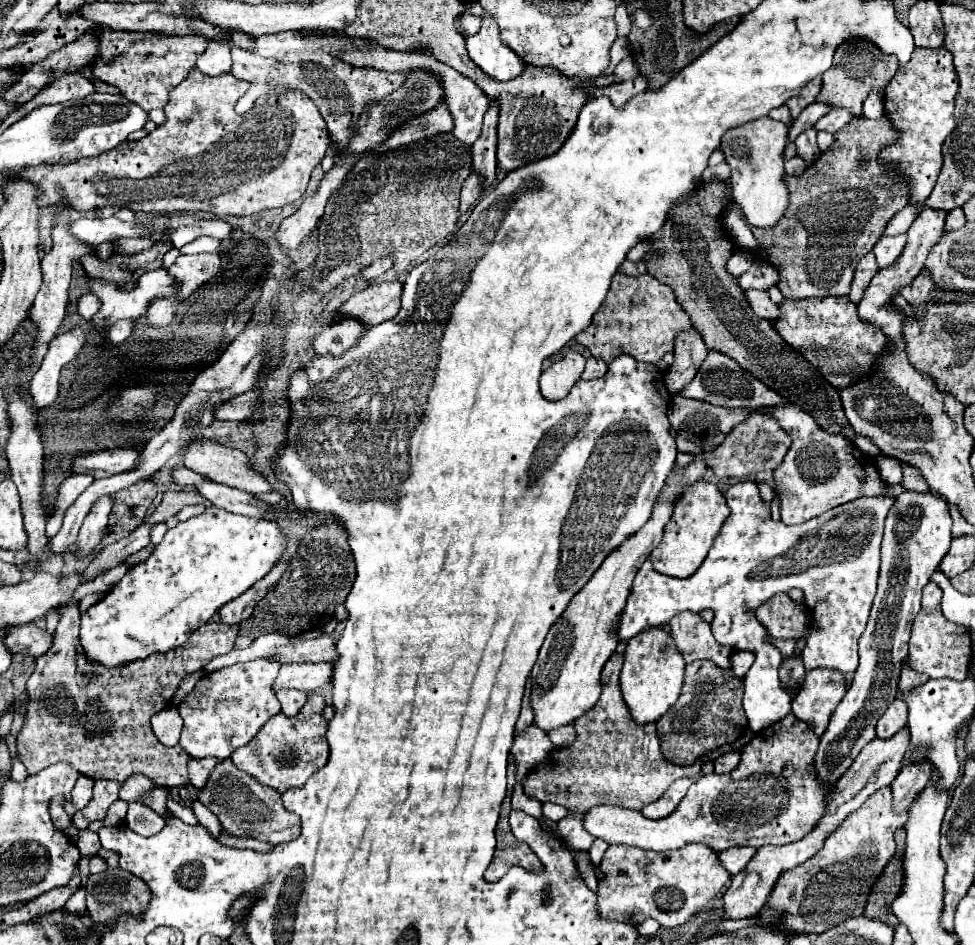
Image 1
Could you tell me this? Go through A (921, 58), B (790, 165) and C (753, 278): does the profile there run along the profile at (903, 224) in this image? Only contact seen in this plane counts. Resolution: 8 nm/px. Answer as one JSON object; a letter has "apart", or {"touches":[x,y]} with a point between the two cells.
{"A":{"touches":[914,205]},"B":"apart","C":"apart"}

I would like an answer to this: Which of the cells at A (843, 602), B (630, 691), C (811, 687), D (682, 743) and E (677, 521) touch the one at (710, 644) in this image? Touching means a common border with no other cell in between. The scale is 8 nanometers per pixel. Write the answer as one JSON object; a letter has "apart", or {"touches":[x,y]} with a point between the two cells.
{"A":{"touches":[718,641]},"B":{"touches":[676,646]},"C":"apart","D":{"touches":[714,666]},"E":"apart"}

